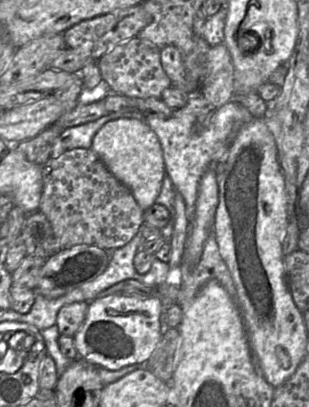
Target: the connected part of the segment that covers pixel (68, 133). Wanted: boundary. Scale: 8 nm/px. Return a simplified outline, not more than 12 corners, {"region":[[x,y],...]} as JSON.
{"region":[[139,110],[110,112],[97,120],[68,127],[55,140],[51,158],[71,149],[92,148],[98,130],[109,121],[133,118]]}

